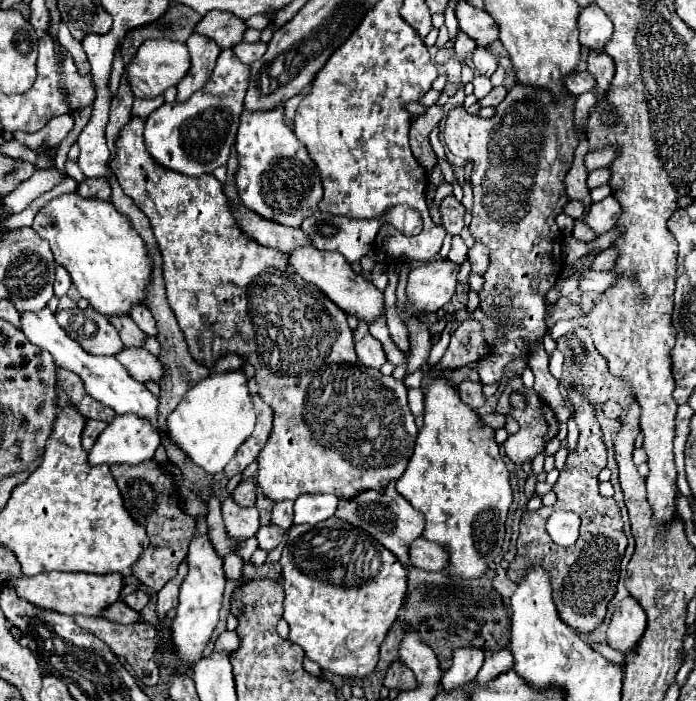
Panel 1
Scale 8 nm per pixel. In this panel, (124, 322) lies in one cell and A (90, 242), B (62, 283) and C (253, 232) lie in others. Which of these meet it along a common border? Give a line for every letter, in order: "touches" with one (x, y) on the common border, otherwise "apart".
A: touches (117, 314)
B: apart
C: apart

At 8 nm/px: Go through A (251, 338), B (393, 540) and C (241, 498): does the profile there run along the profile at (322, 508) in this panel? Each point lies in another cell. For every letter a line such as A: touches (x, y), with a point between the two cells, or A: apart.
A: touches (318, 493)
B: touches (337, 506)
C: apart

